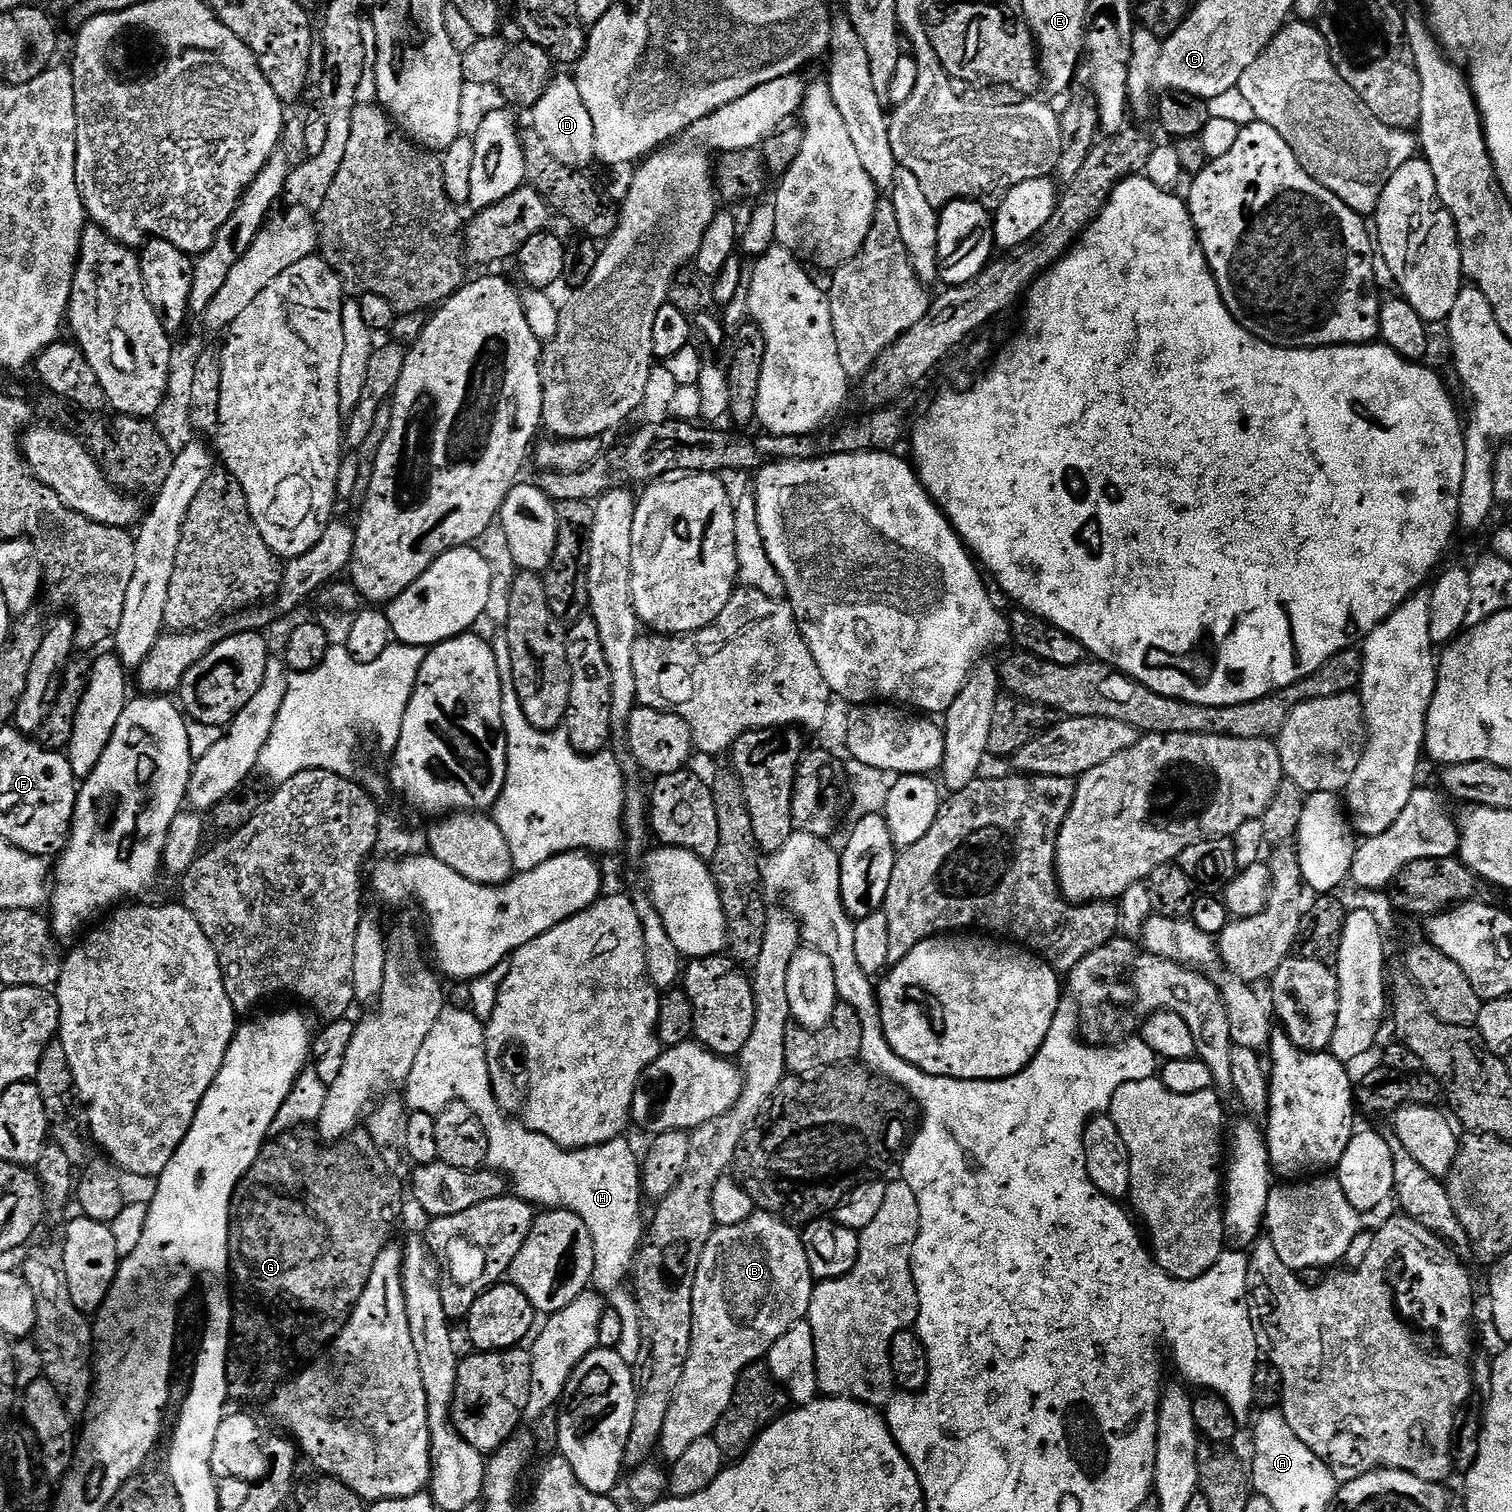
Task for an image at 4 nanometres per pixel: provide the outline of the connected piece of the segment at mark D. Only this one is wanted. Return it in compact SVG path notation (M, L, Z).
M553 75L546 86L542 98L530 110L534 135L546 142L546 147L562 166L570 166L577 170L588 170L596 160L594 146L594 122L590 119L590 110L586 110L586 102L582 102L582 94L578 94L578 86L571 75Z

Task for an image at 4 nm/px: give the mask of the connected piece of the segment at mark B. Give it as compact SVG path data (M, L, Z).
M756 1210L742 1222L713 1228L706 1242L706 1250L702 1250L694 1278L690 1354L686 1358L676 1399L666 1414L666 1423L662 1426L658 1445L659 1454L664 1455L668 1462L682 1458L682 1454L686 1454L686 1450L698 1442L698 1438L706 1438L715 1433L722 1414L726 1414L726 1406L730 1406L734 1398L742 1370L746 1370L750 1364L763 1361L770 1346L774 1346L774 1342L778 1342L778 1338L782 1338L790 1326L807 1317L813 1287L803 1235L773 1212Z

